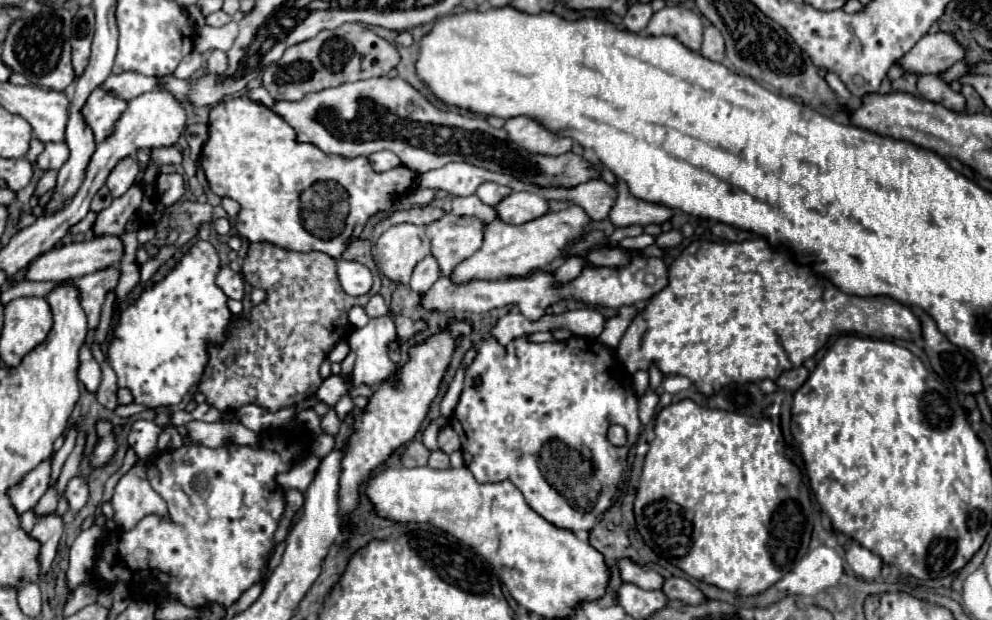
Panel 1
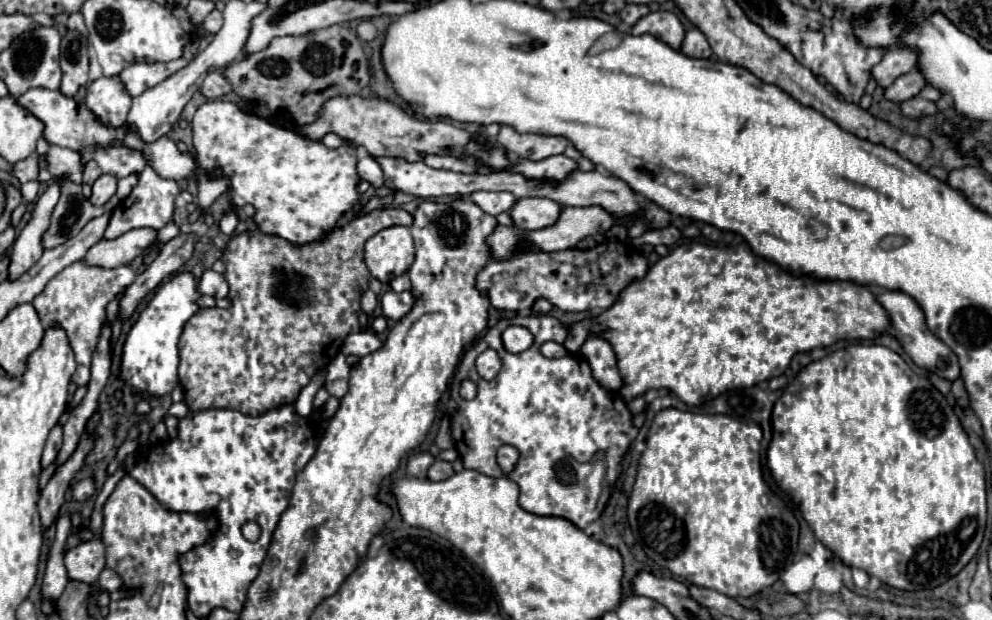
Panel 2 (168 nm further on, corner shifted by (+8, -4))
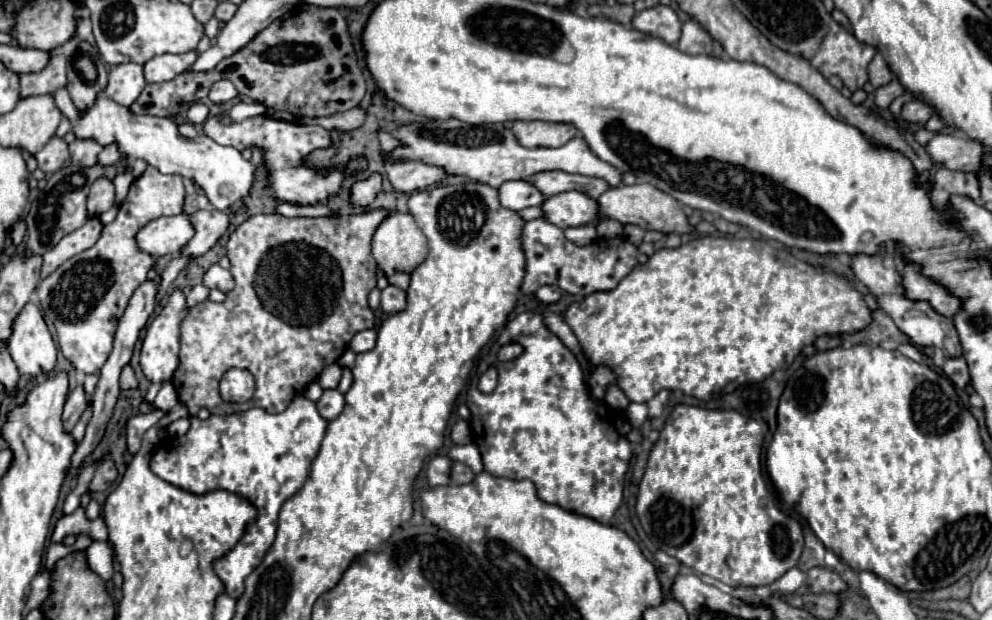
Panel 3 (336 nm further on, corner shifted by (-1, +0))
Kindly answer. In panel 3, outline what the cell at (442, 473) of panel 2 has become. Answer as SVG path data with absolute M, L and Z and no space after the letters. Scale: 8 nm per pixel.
M454 461L452 469L450 469L450 481L452 483L470 483L470 479L474 479L474 473L468 465Z

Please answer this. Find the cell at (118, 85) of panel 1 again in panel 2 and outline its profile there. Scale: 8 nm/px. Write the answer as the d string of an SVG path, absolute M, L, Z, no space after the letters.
M183 57L169 61L169 63L133 63L133 65L125 67L119 73L119 77L121 77L125 89L129 91L129 95L137 97L145 89L155 87L157 83L171 77L173 73L177 73L185 65L187 65L187 59L183 59Z

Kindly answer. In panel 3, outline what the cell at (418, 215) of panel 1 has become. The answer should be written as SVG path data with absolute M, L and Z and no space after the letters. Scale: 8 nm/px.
M388 209L322 219L288 219L272 213L252 215L236 227L226 243L232 263L230 273L236 281L234 291L230 291L222 303L198 303L182 321L180 365L172 383L190 415L196 415L202 407L210 413L224 415L226 403L220 397L218 385L222 375L234 367L250 371L256 381L252 401L242 407L262 407L268 413L280 413L320 375L326 363L334 363L346 351L346 341L350 341L352 335L374 327L374 313L368 307L368 293L376 287L376 261L370 253L370 239L388 215Z

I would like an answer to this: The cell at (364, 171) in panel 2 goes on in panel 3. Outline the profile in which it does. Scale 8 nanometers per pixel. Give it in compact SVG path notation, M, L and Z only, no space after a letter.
M372 173L366 181L360 181L354 185L352 189L352 203L354 205L368 205L374 201L376 193L382 189L382 175L380 173Z

